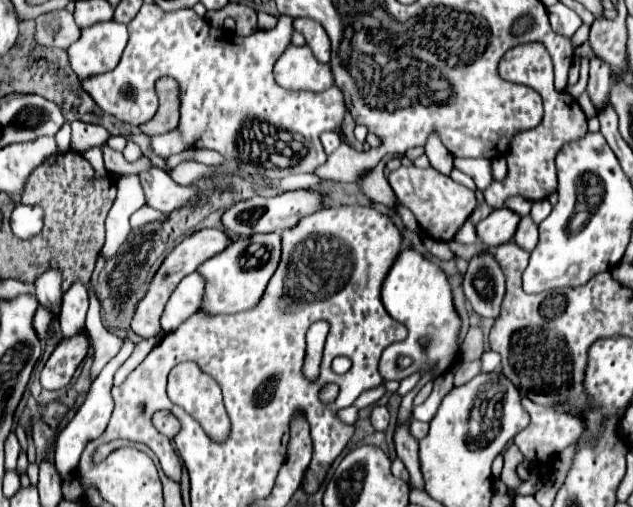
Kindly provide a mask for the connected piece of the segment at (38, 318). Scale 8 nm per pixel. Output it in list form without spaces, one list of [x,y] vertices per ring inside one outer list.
[[[42,305],[38,307],[38,311],[34,315],[34,327],[36,327],[36,333],[42,339],[42,343],[46,341],[46,331],[48,331],[48,325],[50,325],[52,317],[54,317],[52,311],[48,307],[42,307]]]

